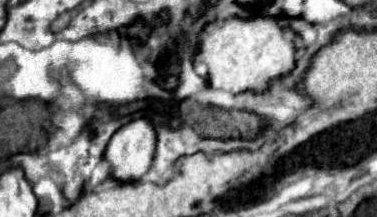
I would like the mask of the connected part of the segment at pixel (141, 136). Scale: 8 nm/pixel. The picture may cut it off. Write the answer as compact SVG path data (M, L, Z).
M137 119L123 125L111 137L105 151L109 175L119 183L139 181L153 161L153 151L155 131L147 119Z

